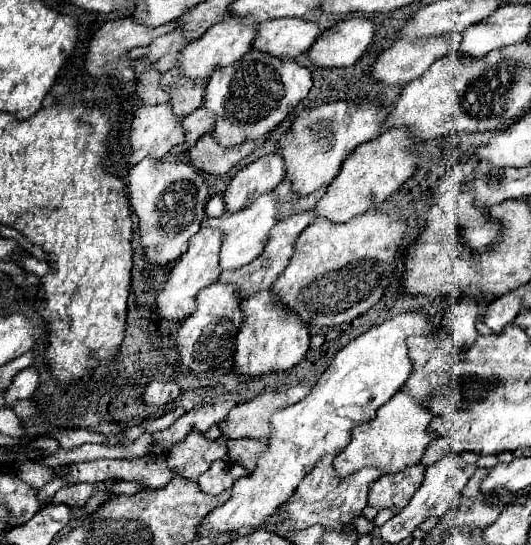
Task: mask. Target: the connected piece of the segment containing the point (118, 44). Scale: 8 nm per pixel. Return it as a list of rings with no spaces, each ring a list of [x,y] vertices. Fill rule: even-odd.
[[[119,18],[119,20],[111,20],[107,24],[103,24],[95,36],[91,38],[89,42],[89,48],[87,48],[87,54],[85,54],[85,70],[91,74],[91,76],[99,76],[103,72],[107,74],[113,74],[121,80],[133,80],[135,74],[131,70],[131,60],[127,58],[127,52],[135,46],[149,46],[157,36],[161,36],[161,30],[163,28],[163,34],[169,34],[171,30],[175,30],[179,26],[179,22],[169,22],[169,24],[163,24],[163,26],[157,26],[157,28],[147,28],[143,24],[137,24],[133,18]]]

